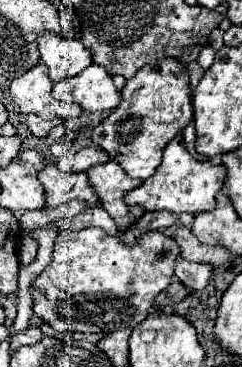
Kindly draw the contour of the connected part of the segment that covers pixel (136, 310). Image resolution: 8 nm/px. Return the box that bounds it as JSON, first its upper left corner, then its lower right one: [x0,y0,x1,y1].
[32,228,178,332]

